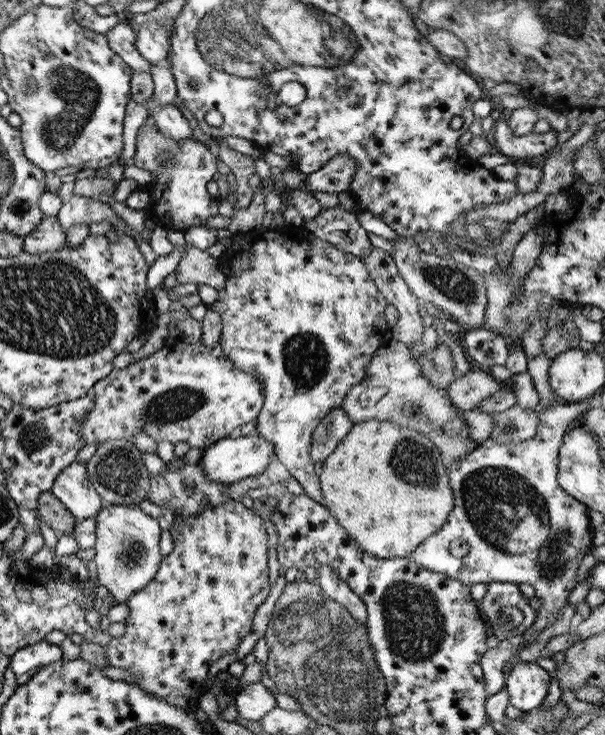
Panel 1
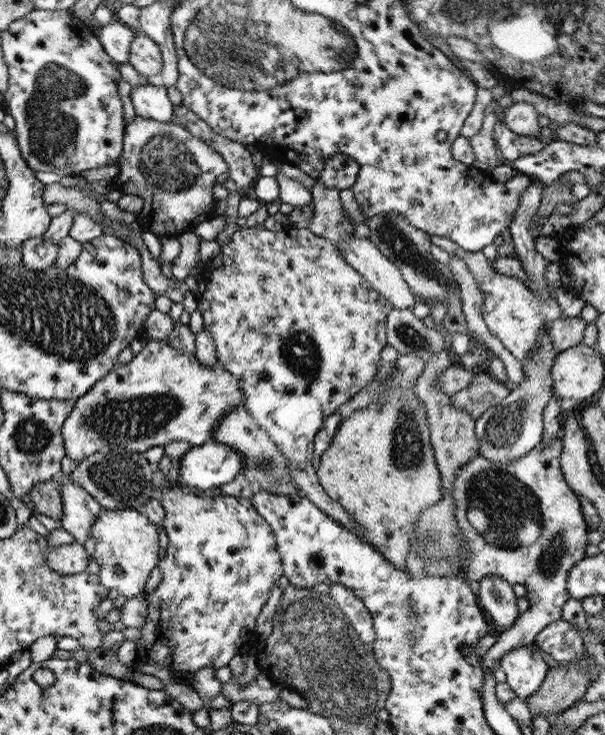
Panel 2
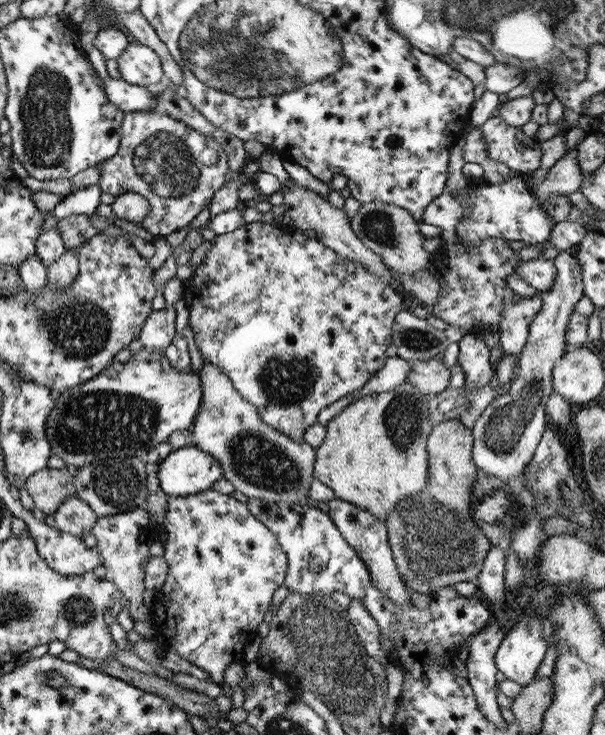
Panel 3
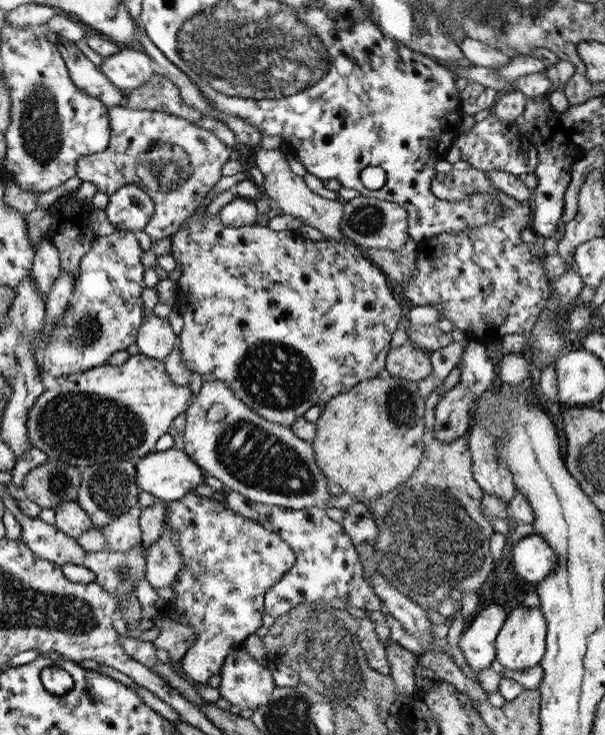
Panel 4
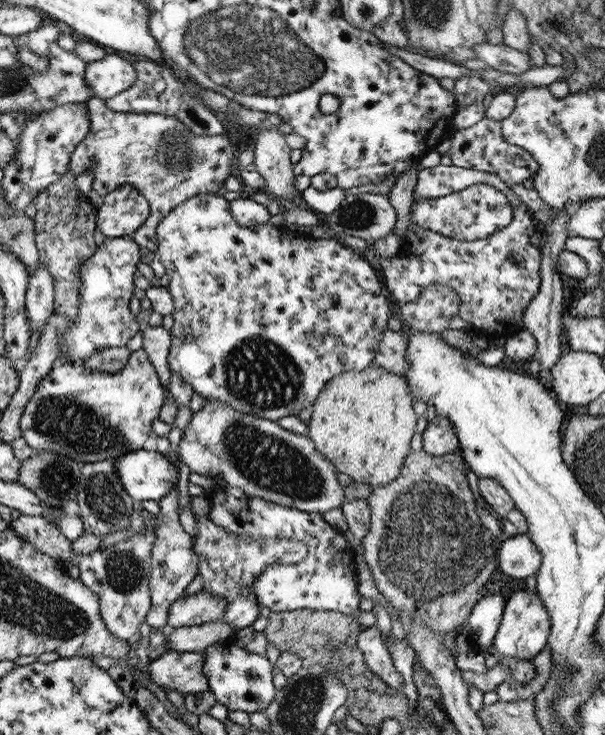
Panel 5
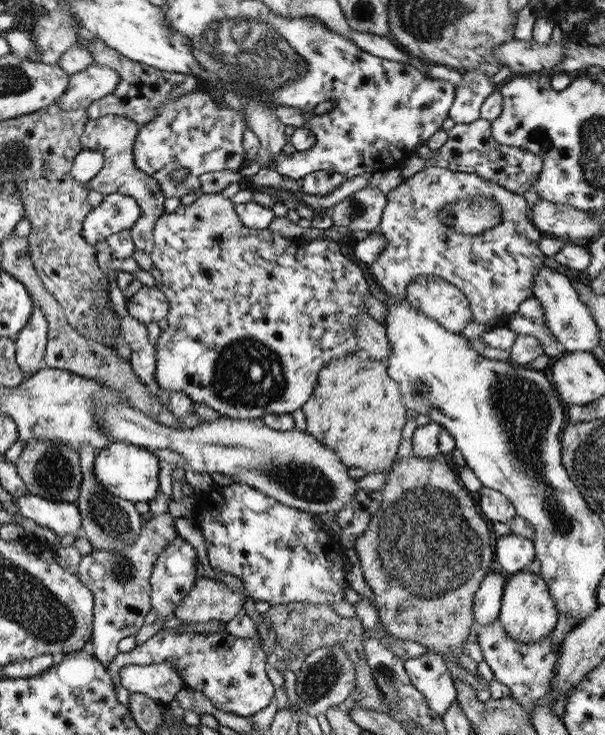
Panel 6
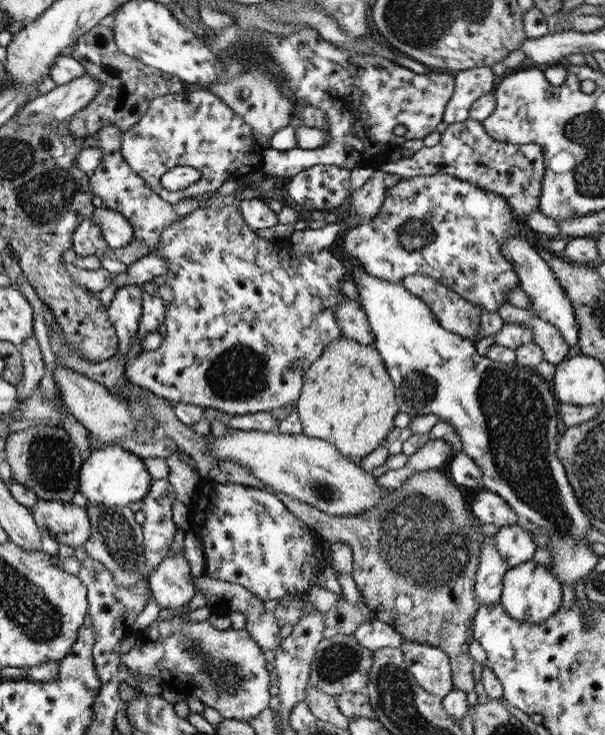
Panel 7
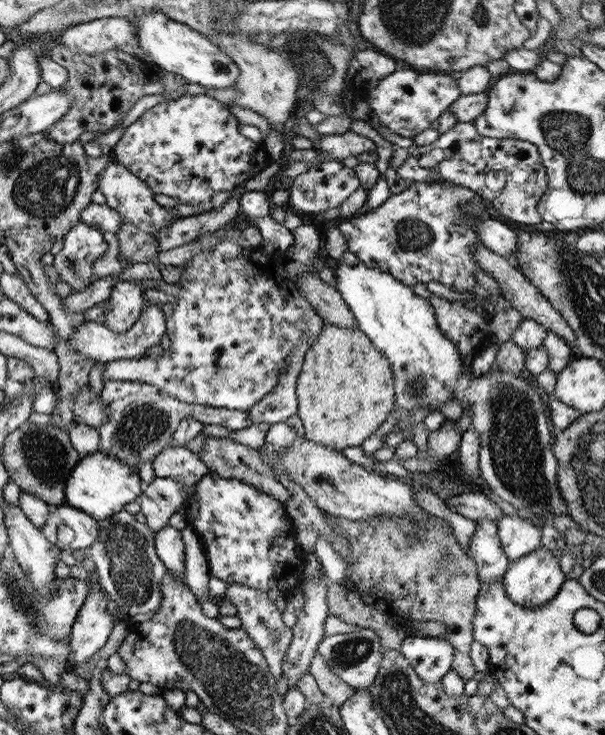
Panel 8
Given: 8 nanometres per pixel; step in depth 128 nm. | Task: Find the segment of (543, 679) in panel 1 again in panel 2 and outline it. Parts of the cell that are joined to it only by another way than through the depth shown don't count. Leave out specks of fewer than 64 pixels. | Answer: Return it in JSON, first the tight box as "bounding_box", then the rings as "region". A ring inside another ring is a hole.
{"bounding_box":[498,643,549,702],"region":[[[534,643],[519,645],[517,648],[509,650],[508,653],[501,656],[498,666],[504,672],[505,682],[509,685],[509,688],[523,702],[539,688],[549,669],[547,664],[541,659],[539,651],[535,649]]]}

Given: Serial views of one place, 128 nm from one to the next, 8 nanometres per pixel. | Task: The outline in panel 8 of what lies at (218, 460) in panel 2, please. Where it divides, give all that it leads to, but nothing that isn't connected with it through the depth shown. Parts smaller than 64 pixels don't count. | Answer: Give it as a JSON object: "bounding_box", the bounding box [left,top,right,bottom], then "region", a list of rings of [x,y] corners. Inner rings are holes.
{"bounding_box":[63,451,143,521],"region":[[[95,451],[80,458],[71,469],[65,481],[63,502],[82,510],[97,521],[123,510],[127,502],[136,500],[142,489],[143,483],[137,472],[131,470],[124,462],[119,462],[104,452]]]}

